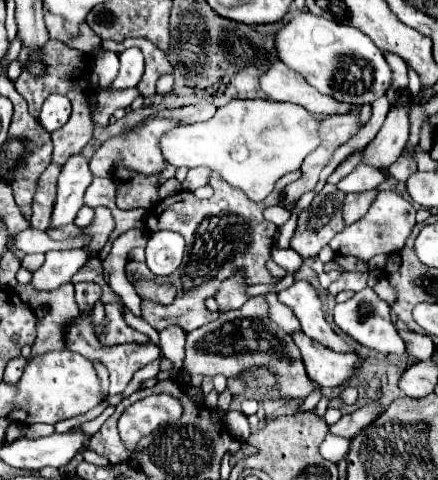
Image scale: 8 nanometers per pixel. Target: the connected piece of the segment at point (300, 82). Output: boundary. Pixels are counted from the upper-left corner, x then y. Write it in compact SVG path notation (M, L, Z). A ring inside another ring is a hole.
M281 61L273 63L271 69L261 77L261 89L273 101L287 101L305 107L315 115L335 115L335 113L353 113L355 105L339 103L333 97L321 95L311 87L299 73L285 67Z

